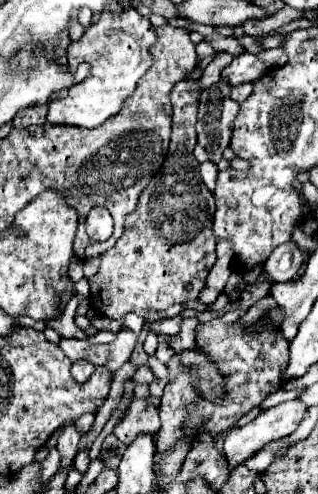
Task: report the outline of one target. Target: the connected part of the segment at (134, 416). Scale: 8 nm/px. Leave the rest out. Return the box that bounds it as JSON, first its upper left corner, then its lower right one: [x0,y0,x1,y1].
[114,400,160,442]

